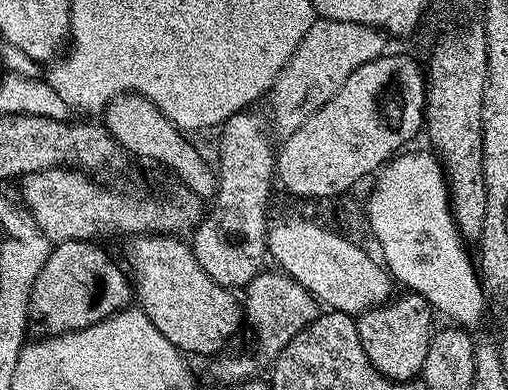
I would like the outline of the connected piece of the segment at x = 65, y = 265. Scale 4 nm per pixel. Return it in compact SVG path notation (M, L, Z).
M84 239L66 240L51 250L48 261L44 261L40 274L36 277L36 285L32 285L32 297L28 301L29 330L33 334L35 331L35 336L67 335L70 331L79 331L110 319L131 306L132 284L127 272L120 266L119 260L117 263L104 248L97 247L96 244L98 243Z

